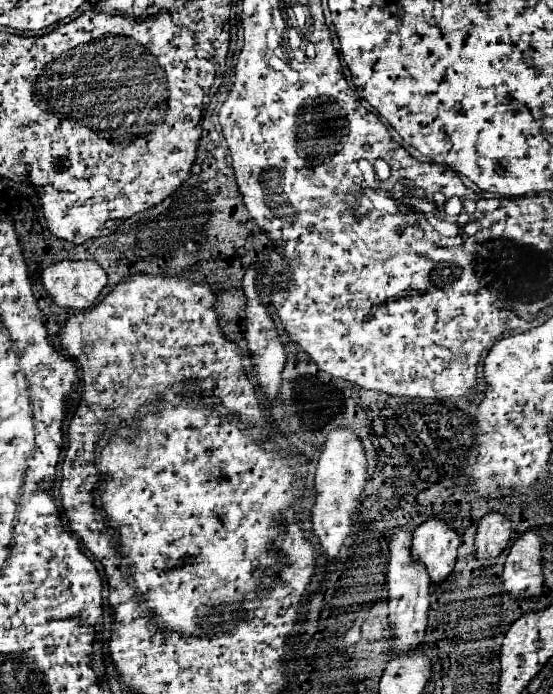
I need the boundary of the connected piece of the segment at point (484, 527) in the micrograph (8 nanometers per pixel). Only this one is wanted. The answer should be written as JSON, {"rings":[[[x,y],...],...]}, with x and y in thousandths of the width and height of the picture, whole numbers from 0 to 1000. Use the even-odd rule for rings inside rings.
{"rings":[[[888,736],[873,742],[873,748],[866,751],[863,777],[859,777],[863,803],[877,808],[895,805],[917,788],[920,774],[924,774],[924,751],[913,739]]]}

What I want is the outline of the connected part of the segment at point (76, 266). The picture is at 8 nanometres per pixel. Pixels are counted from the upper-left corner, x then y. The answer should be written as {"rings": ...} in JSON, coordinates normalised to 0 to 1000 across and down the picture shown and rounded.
{"rings":[[[103,376],[74,390],[74,405],[107,442],[161,445],[193,411],[193,393],[172,376]]]}

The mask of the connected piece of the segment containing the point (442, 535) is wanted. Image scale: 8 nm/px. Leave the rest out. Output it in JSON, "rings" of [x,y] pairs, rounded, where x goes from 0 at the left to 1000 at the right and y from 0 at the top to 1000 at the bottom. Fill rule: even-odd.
{"rings":[[[779,745],[747,765],[747,800],[769,811],[783,840],[801,837],[823,814],[830,768],[797,745]]]}

